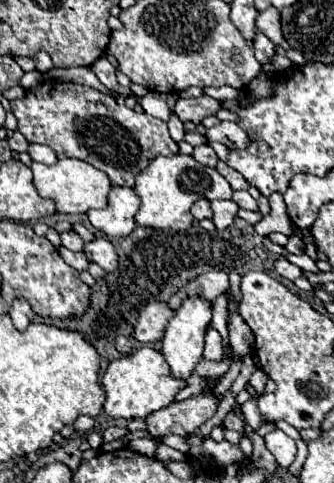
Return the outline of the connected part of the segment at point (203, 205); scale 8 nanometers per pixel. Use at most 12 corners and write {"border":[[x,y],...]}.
{"border":[[200,197],[192,215],[200,221],[212,217],[210,201]]}

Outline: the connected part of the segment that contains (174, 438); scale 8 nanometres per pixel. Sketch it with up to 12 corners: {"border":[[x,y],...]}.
{"border":[[168,435],[162,442],[184,454],[189,445],[184,437]]}

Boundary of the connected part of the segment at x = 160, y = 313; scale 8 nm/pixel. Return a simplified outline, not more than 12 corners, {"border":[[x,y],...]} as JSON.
{"border":[[166,303],[146,305],[134,325],[134,339],[156,343],[174,311]]}

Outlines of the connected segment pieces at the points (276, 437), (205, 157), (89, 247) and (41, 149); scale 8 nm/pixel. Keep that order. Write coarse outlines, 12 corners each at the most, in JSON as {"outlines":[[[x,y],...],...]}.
{"outlines":[[[280,429],[266,433],[268,451],[280,467],[296,459],[296,443]],[[210,145],[194,147],[192,157],[198,163],[216,167],[218,157]],[[96,237],[84,245],[88,261],[104,271],[118,265],[116,249],[108,239]],[[32,143],[28,155],[32,161],[52,165],[56,155],[46,145]]]}

